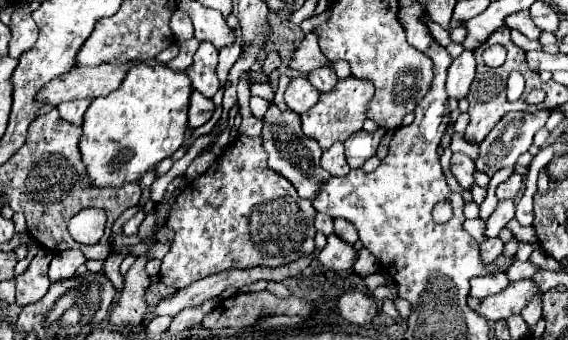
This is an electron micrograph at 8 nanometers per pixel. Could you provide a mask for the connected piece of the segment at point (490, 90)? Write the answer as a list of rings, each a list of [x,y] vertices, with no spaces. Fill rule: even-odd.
[[[506,26],[498,28],[496,32],[492,32],[492,36],[490,36],[484,44],[480,44],[480,46],[474,50],[474,56],[476,56],[476,62],[478,62],[478,72],[476,72],[476,78],[474,78],[472,88],[470,88],[470,92],[468,92],[468,100],[470,100],[470,108],[468,108],[470,124],[468,124],[466,132],[464,132],[464,140],[470,142],[470,144],[480,144],[480,142],[488,136],[488,132],[502,120],[504,114],[514,112],[514,110],[522,110],[522,112],[540,110],[540,108],[536,108],[536,106],[524,104],[524,100],[508,102],[508,98],[506,98],[506,80],[508,80],[508,74],[510,74],[512,70],[522,72],[524,78],[526,78],[526,92],[530,92],[530,90],[534,90],[534,88],[542,88],[542,80],[540,80],[538,72],[534,72],[534,70],[528,68],[528,64],[526,64],[526,52],[524,52],[522,48],[518,48],[518,46],[510,40],[510,30],[508,30]],[[492,44],[502,44],[502,46],[508,50],[506,62],[504,62],[500,68],[490,68],[490,66],[486,66],[484,60],[482,60],[482,52],[484,52],[488,46],[492,46]]]

